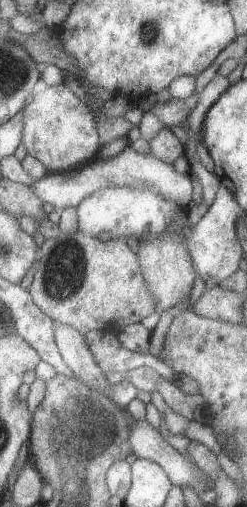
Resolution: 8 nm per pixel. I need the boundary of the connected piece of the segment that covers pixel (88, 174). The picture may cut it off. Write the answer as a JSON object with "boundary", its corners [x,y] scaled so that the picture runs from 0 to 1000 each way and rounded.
{"boundary":[[[534,284],[518,286],[470,310],[405,314],[312,337],[243,343],[202,341],[186,351],[146,355],[130,365],[142,381],[158,383],[178,398],[198,398],[243,414],[263,414],[287,406],[320,410],[356,389],[425,371],[603,371],[660,383],[676,396],[709,398],[713,406],[737,408],[765,406],[781,385],[769,339],[737,345],[704,333],[700,323],[680,323],[619,304],[563,302]]]}

